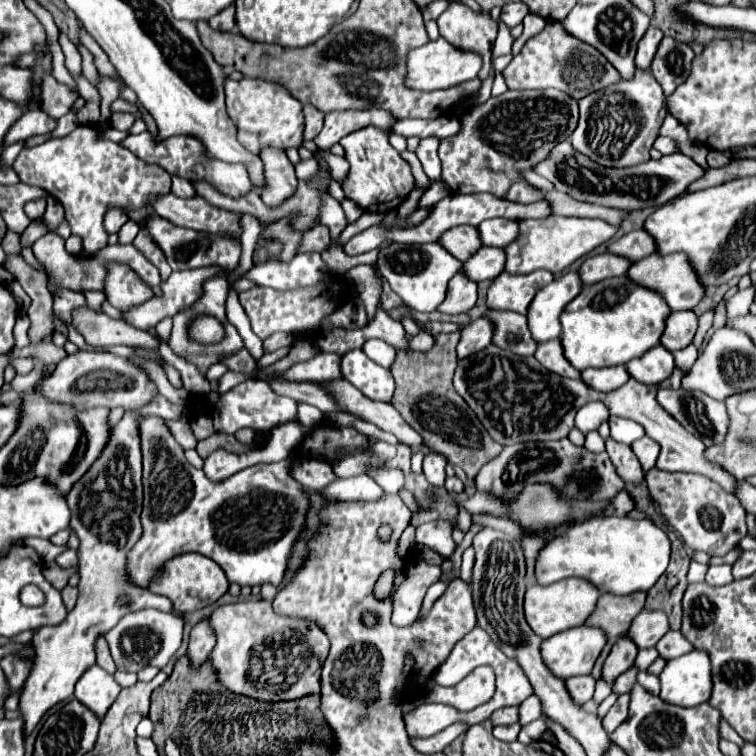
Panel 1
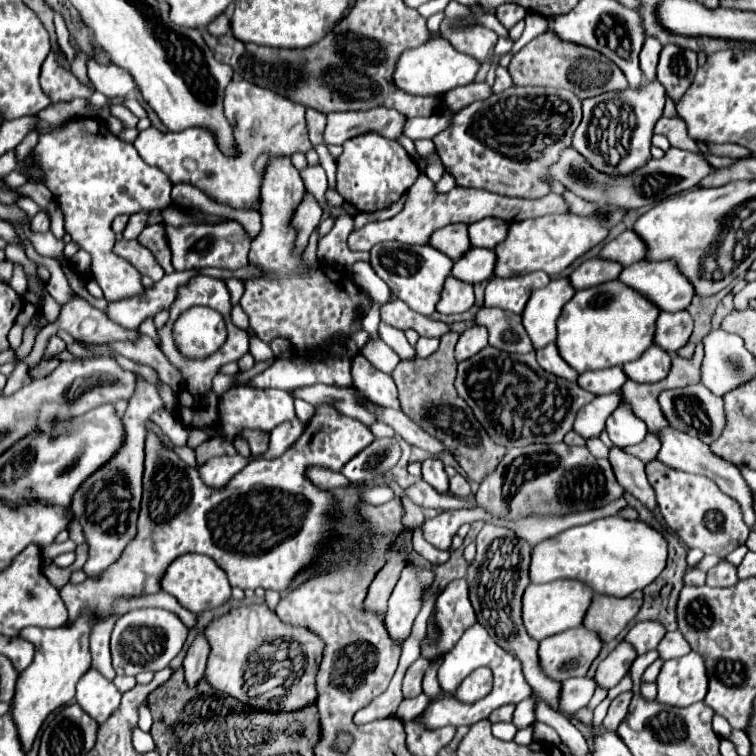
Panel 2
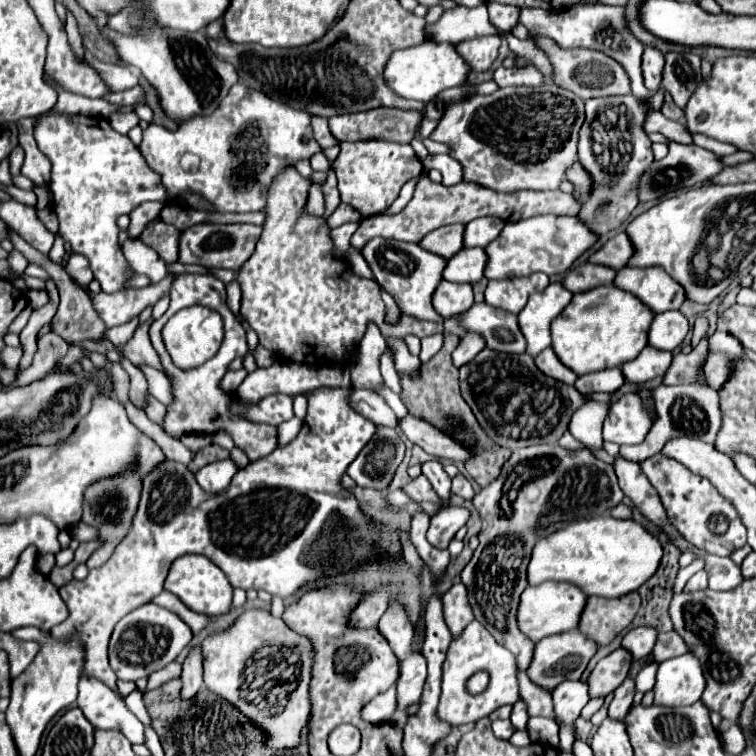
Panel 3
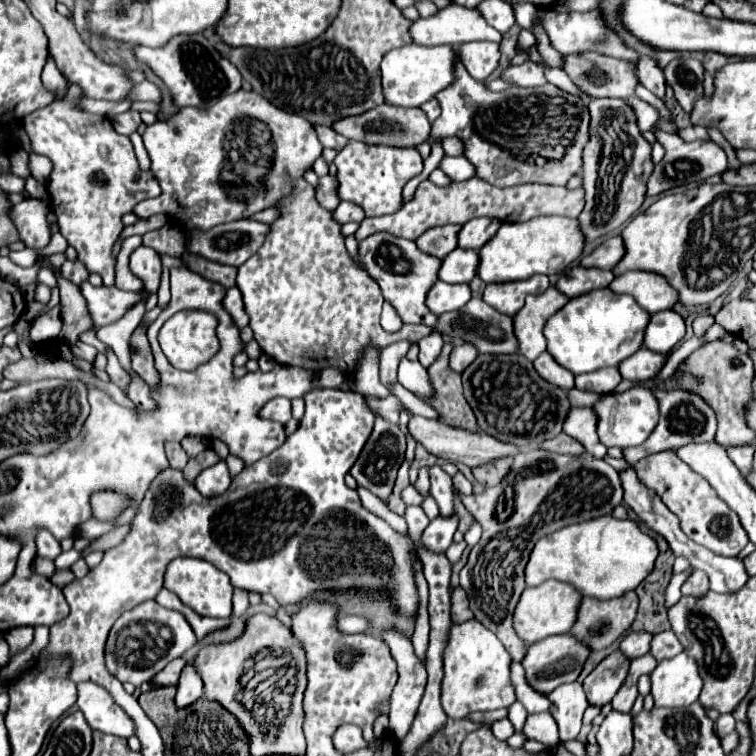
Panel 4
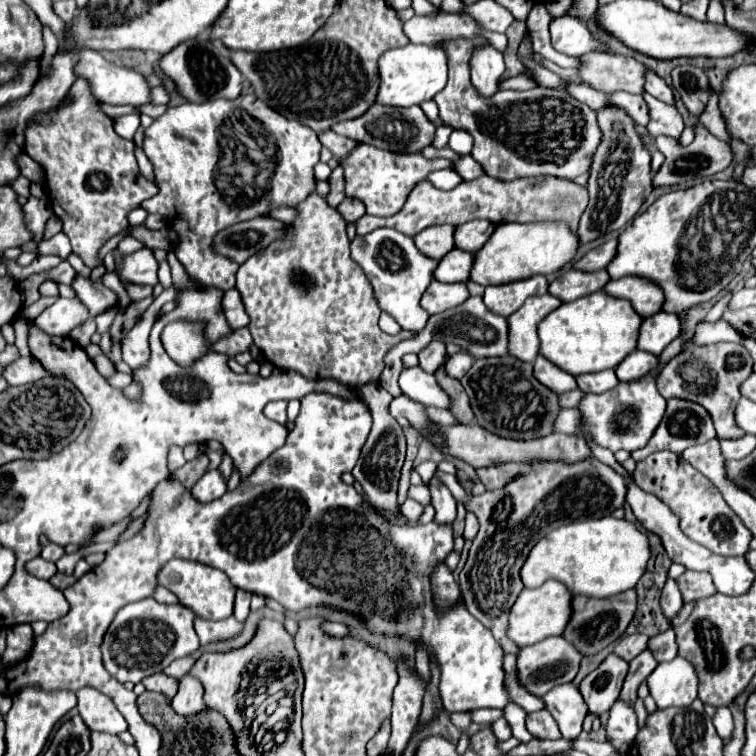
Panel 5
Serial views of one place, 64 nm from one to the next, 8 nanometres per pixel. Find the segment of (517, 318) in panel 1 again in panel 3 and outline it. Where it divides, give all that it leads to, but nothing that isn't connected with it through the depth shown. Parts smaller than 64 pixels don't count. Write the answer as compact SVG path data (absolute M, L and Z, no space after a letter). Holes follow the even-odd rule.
M476 302L470 310L458 314L458 326L464 332L480 334L486 340L486 348L496 352L520 354L526 350L526 340L518 328L514 314Z

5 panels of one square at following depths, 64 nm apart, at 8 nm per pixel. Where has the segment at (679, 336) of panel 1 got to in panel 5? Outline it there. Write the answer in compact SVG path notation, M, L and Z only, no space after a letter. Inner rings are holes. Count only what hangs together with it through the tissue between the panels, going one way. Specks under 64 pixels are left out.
M656 312L644 318L638 334L638 348L660 356L662 350L680 334L680 320L668 312Z

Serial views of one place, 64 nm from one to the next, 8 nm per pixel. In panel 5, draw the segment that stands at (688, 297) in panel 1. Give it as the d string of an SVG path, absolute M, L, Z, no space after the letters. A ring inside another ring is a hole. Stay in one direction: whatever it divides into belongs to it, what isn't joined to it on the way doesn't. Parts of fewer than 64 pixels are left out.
M632 276L610 280L604 286L604 292L614 298L630 300L632 308L642 316L652 316L662 306L662 290L656 284L650 284L648 280L638 280Z

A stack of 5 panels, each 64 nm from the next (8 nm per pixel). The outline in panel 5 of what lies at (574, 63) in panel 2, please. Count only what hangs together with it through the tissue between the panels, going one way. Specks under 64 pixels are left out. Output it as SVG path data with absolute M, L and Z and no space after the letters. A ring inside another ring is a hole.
M590 52L582 56L584 66L580 66L580 76L584 84L606 96L614 90L624 90L630 94L644 94L646 66L634 58L612 56L604 52Z

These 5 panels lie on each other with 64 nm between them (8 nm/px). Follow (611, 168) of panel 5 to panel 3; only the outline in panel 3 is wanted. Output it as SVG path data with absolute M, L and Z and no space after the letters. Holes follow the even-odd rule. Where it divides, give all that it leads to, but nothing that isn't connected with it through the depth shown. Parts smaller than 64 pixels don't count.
M646 48L642 56L642 76L646 88L650 92L656 92L650 98L650 102L640 102L634 96L606 96L586 100L586 124L582 126L582 136L578 142L578 158L584 170L588 172L592 186L578 216L598 236L616 230L622 222L628 220L630 212L638 206L638 194L634 192L638 188L640 176L654 162L650 148L652 142L642 130L642 124L648 108L658 110L662 106L662 92L658 92L662 90L662 68L664 56L658 50Z

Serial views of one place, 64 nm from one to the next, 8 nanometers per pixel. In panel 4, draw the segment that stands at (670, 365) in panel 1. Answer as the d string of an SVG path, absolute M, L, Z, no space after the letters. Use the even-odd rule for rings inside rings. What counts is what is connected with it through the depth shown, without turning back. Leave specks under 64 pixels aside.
M640 348L640 352L626 358L626 362L618 366L618 370L624 380L644 382L652 378L656 372L660 372L660 368L664 366L664 360L666 360L664 354L656 354L656 352L650 352L648 348Z

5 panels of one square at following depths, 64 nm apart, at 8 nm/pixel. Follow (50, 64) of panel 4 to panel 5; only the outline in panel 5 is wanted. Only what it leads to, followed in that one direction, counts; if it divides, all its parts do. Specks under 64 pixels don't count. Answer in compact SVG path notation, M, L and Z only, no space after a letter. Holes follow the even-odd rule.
M42 26L42 36L44 36L44 56L46 56L46 60L44 60L44 64L48 64L50 62L50 58L56 54L56 50L58 50L58 40L56 40L56 36L54 36L54 32L48 28L48 26Z

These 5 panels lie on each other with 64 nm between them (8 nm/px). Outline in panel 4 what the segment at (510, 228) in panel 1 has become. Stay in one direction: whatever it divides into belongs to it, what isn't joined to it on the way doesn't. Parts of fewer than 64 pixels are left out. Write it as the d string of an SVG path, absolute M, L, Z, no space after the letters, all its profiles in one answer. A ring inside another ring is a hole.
M474 218L468 224L462 226L458 234L458 246L460 248L470 248L470 250L480 250L500 228L502 222L494 218Z

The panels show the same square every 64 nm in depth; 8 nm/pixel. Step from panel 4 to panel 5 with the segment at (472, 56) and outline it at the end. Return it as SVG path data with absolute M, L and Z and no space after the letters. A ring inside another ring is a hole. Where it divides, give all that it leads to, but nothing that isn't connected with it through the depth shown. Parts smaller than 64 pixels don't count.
M480 48L480 52L472 58L472 84L482 98L490 98L500 90L500 82L504 76L504 60L502 54L492 48Z

